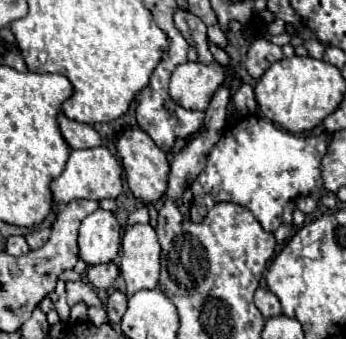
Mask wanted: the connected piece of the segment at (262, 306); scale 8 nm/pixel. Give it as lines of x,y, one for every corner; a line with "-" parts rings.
259,288
255,292
255,306
261,310
261,314
265,318
273,318
273,316
279,316
281,314
279,298
275,294
271,294
269,290
263,290
263,288

